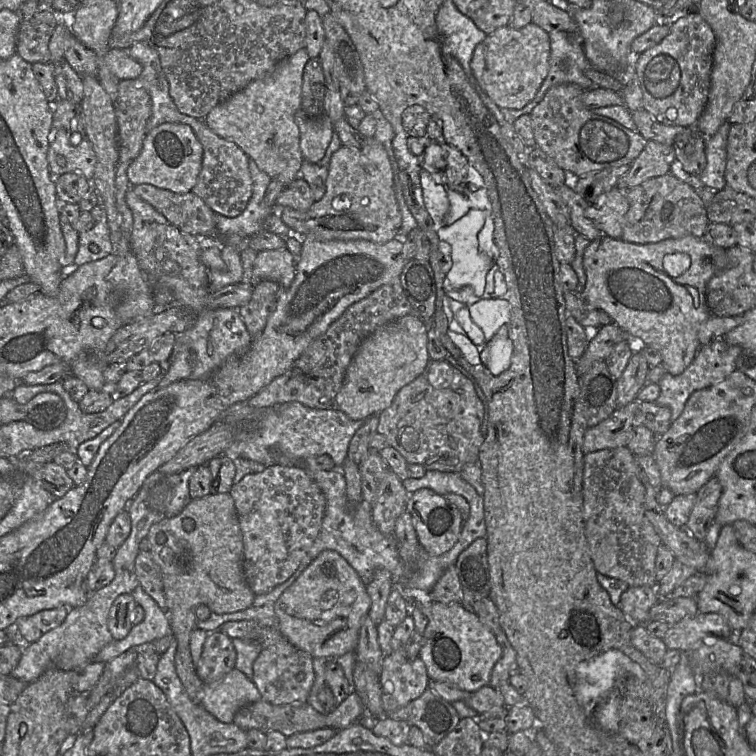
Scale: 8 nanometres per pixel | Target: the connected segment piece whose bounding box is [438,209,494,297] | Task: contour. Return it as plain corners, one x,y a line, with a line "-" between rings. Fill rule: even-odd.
472,209
453,224
438,227
439,239
447,242
451,246
453,266
447,274
448,282
452,287
457,289
471,286
474,294
478,297
484,294
486,276
494,265
493,260
479,250
478,233
482,229
484,223
485,215
483,211

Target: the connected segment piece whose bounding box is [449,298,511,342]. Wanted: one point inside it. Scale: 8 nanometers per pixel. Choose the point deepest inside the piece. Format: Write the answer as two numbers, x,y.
489,315

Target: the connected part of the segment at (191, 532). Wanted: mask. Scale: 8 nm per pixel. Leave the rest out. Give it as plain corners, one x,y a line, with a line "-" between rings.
211,492
210,494
204,497
191,499
191,501
177,515
171,518
164,519
156,524
153,524
150,528
150,531
147,537
151,543
151,552
153,554
154,561
160,567
162,581
164,585
164,591
165,591
167,604
168,604
167,613
169,615
169,619
171,623
172,634
177,640
177,651
176,651
176,656
175,656
176,671
189,697
196,704
200,704
200,701
202,699
202,690
203,690
204,682
201,680
201,678
198,676
196,672
196,664
194,663
192,659
191,651
190,651
190,636
191,636
191,633
197,628
197,622
198,622
197,616
195,614
195,610
197,606
200,604
205,604
207,607
210,608
212,613
227,614
227,613
242,611
242,610
249,608
253,604
255,597
256,597
254,592
251,590
251,588
247,584
245,577
244,577
244,573
243,573
243,550
244,550
243,533
242,533
242,528
240,525
240,521
239,521
239,517
236,511
234,500
232,496
229,494
229,492
228,493

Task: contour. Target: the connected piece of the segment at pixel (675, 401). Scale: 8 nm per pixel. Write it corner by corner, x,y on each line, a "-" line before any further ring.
717,338
712,343
702,346
692,363
680,375
666,372
658,382
661,388
657,404
667,406
671,410
672,423
681,415
689,397
697,390
722,382
737,369
737,358
744,348
730,345
724,338

